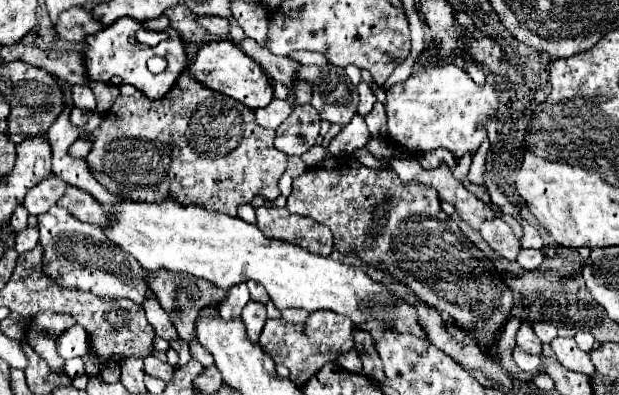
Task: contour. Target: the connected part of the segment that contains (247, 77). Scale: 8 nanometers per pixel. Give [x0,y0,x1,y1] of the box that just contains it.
[185,39,273,109]

